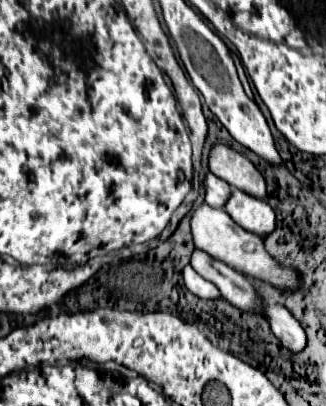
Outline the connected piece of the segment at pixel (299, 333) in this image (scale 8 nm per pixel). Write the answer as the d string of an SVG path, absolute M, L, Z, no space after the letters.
M267 304L265 306L265 318L271 324L273 334L281 340L281 344L291 352L301 352L307 346L307 336L301 324L291 316L291 312L285 306L279 304Z

